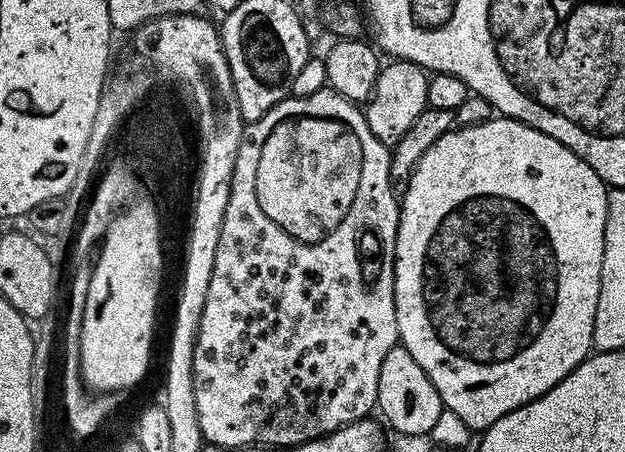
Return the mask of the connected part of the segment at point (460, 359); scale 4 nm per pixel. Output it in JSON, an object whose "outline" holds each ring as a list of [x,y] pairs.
{"outline":[[[492,116],[487,122],[482,122],[476,126],[460,126],[448,130],[446,134],[442,134],[435,141],[433,146],[425,152],[425,156],[421,156],[421,160],[415,165],[407,190],[401,195],[397,244],[395,245],[395,311],[397,312],[399,342],[407,349],[409,356],[413,356],[413,360],[417,360],[417,364],[421,364],[421,372],[425,372],[425,376],[429,376],[433,388],[437,388],[446,410],[461,416],[461,420],[471,432],[487,430],[493,424],[497,424],[497,420],[501,420],[501,416],[537,400],[542,394],[549,392],[549,388],[553,388],[558,382],[565,380],[565,376],[569,376],[569,372],[573,372],[573,368],[580,366],[592,353],[593,324],[597,316],[597,300],[601,292],[601,268],[603,267],[603,253],[605,252],[608,193],[607,183],[599,179],[597,172],[593,172],[593,168],[589,168],[589,164],[585,164],[573,152],[569,152],[569,148],[565,148],[560,142],[553,140],[553,136],[545,136],[545,132],[534,130],[532,126],[527,126],[524,122],[502,116]]]}

